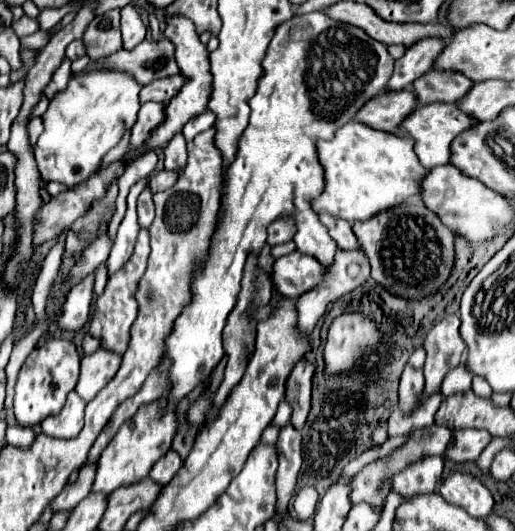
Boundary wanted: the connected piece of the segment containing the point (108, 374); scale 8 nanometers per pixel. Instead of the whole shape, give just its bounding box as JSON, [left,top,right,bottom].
[75,348,121,402]

